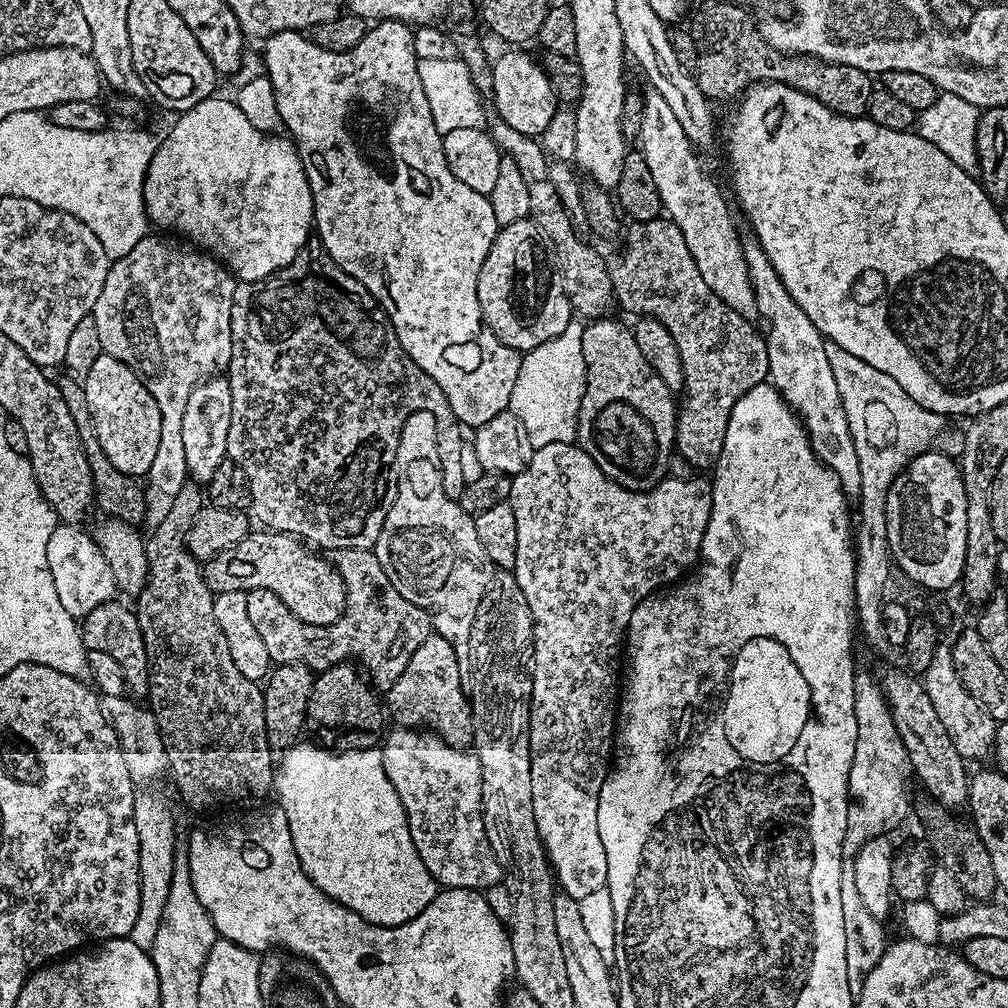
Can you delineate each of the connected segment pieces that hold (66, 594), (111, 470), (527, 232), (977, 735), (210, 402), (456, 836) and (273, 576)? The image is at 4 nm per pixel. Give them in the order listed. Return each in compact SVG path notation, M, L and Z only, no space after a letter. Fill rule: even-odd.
M57 523L50 542L46 542L46 566L50 566L50 578L54 578L54 590L58 590L62 610L77 618L98 610L98 606L109 603L118 592L114 574L110 574L110 562L106 562L95 539L82 529L74 524Z
M61 375L58 383L62 399L66 401L66 407L70 409L70 418L74 418L74 426L78 429L78 438L82 438L82 450L86 454L86 462L90 462L90 474L94 482L94 504L101 508L105 517L113 520L121 520L133 526L139 525L139 520L148 512L148 504L144 501L144 492L140 489L141 481L135 476L122 474L110 458L106 458L106 450L102 450L102 442L98 442L98 434L94 430L94 422L90 414L90 402L86 402L86 390L81 381L73 376Z
M532 219L503 225L478 274L478 302L488 329L508 348L525 353L558 338L574 318L553 249Z
M941 646L934 650L930 666L926 666L922 673L922 683L924 692L930 694L930 703L934 706L942 726L946 726L946 734L950 734L950 742L954 742L964 761L973 762L972 760L980 760L983 756L991 757L998 722L970 695L970 690L962 686L962 678L958 678L958 670L954 670L951 647Z
M209 377L193 388L188 396L184 418L182 418L182 446L189 477L199 484L207 484L214 471L227 459L231 415L233 414L233 392L227 377Z
M393 727L385 735L382 741L382 766L386 770L386 778L390 778L390 782L394 786L394 790L398 790L398 798L402 802L402 806L408 815L408 829L410 830L410 838L414 842L414 846L418 850L418 854L422 858L426 870L430 870L430 874L436 880L437 885L444 888L474 888L477 890L489 890L501 883L502 873L500 863L494 858L494 850L490 850L490 838L486 838L486 830L484 829L484 815L480 813L480 799L482 798L482 786L480 785L480 763L476 757L475 751L465 750L463 748L455 748L450 746L444 739L431 730L421 730L419 728L401 728Z
M256 531L246 538L242 538L242 542L238 542L238 546L230 546L230 550L224 550L222 554L203 561L204 581L208 589L213 594L217 592L251 594L254 590L270 590L274 594L278 594L282 598L282 602L286 602L286 606L292 611L294 618L298 618L310 626L330 626L334 622L338 622L344 613L348 591L342 582L342 574L338 574L338 570L333 568L331 559L324 557L323 560L322 557L315 556L315 554L320 554L313 551L305 541L295 536L289 536L287 532Z

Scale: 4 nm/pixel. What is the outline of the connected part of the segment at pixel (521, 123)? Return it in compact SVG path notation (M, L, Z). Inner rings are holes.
M504 50L500 57L495 57L492 64L493 92L490 100L493 105L498 106L498 113L507 125L516 130L522 130L522 134L540 138L547 127L550 126L552 115L558 107L558 99L555 90L552 88L552 80L544 71L544 65L535 56L527 56L524 50Z

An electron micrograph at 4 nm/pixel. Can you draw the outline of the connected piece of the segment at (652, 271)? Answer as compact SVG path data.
M641 220L629 223L627 228L623 233L624 249L620 256L607 261L615 299L619 303L621 300L624 304L633 304L634 307L641 308L641 313L660 320L662 326L666 326L666 330L670 330L670 335L674 337L678 354L682 358L684 374L684 401L681 399L678 404L675 451L686 458L693 469L711 469L722 454L722 446L726 442L726 426L738 398L768 380L767 339L762 335L761 329L759 332L755 328L757 325L753 321L738 314L738 310L730 310L730 306L726 306L726 302L722 302L722 298L718 298L718 294L706 286L702 274L698 274L698 266L694 266L694 258L690 258L686 238L682 238L682 230L678 230L673 220Z

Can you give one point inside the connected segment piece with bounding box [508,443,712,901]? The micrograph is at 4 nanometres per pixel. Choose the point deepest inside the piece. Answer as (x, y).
(589, 550)

